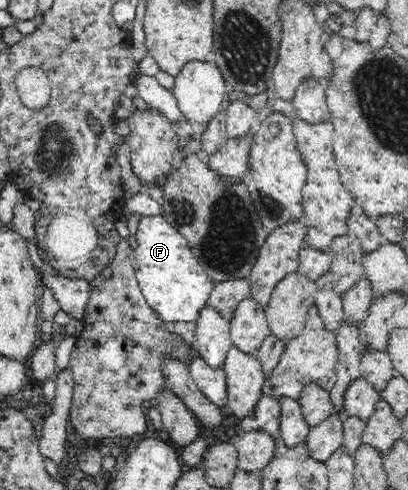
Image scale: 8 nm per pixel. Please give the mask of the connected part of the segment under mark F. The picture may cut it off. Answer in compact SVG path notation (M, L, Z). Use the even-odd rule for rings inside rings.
M163 215L144 216L139 221L136 231L136 242L138 246L134 250L135 275L146 302L155 310L158 316L165 322L195 322L200 310L207 305L211 290L215 283L206 274L204 267L192 254L190 245L185 236L178 232Z

